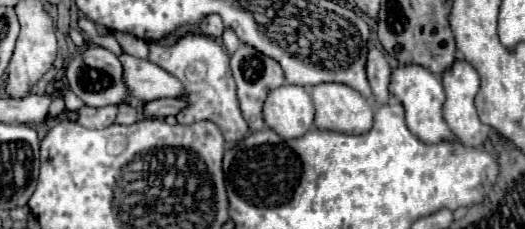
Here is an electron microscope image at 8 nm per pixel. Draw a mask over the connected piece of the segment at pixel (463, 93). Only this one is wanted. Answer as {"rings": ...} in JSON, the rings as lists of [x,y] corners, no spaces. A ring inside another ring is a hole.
{"rings":[[[455,59],[455,63],[451,65],[451,69],[443,71],[441,73],[441,81],[443,81],[443,89],[445,89],[445,103],[443,103],[443,119],[447,121],[451,133],[463,143],[463,145],[469,145],[469,147],[481,147],[487,139],[487,133],[489,133],[489,125],[481,123],[477,111],[475,111],[475,105],[473,105],[473,99],[475,99],[475,93],[479,89],[479,75],[477,71],[465,61],[465,59]]]}

